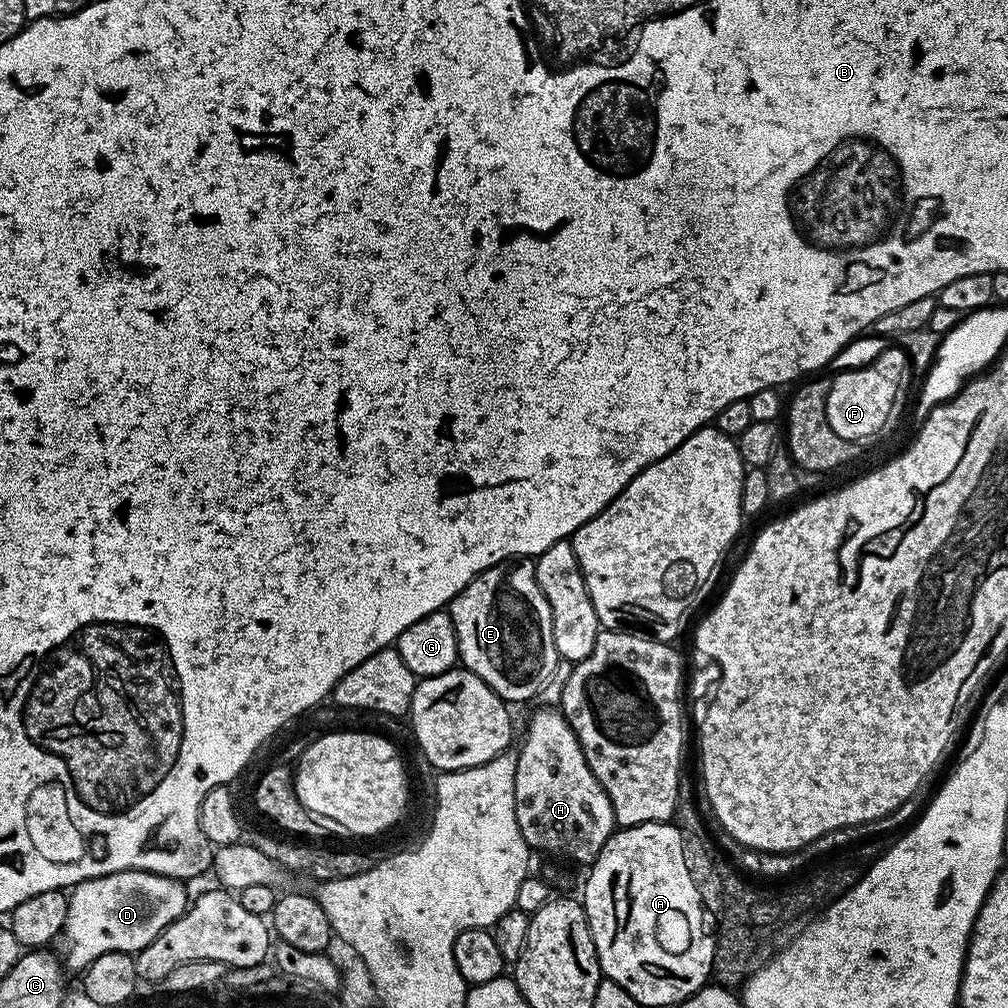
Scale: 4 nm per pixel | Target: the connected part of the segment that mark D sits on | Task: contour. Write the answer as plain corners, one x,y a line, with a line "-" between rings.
127,868
125,872
99,876
75,885
68,898
66,926
58,940
58,945
60,944
58,952
62,957
63,967
69,973
72,971
80,974
92,965
94,958
102,958
102,954
107,952
135,954
150,946
150,942
154,942
158,934
162,934
179,916
189,911
188,892
184,888
187,887
179,880
162,874
144,872
140,868

